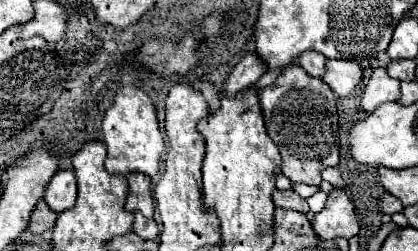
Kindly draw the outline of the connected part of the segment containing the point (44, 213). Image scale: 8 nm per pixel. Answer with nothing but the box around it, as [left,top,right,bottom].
[29,200,57,234]

